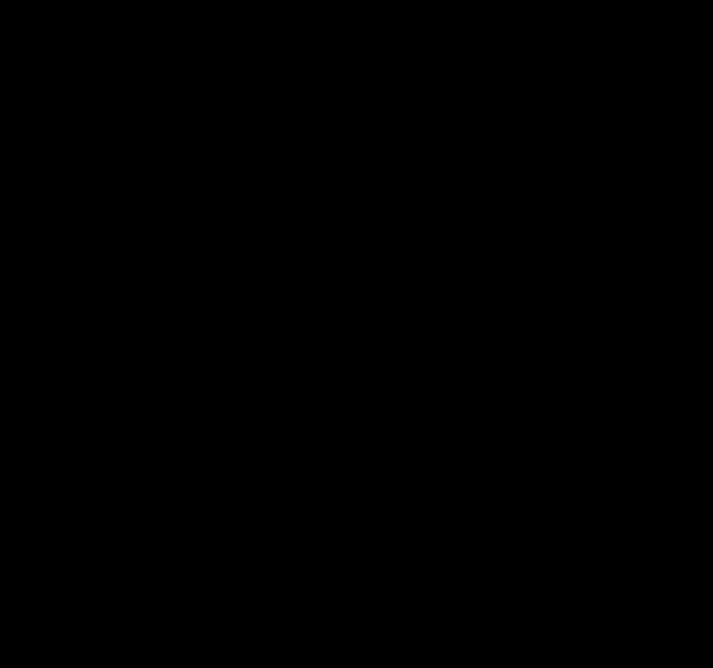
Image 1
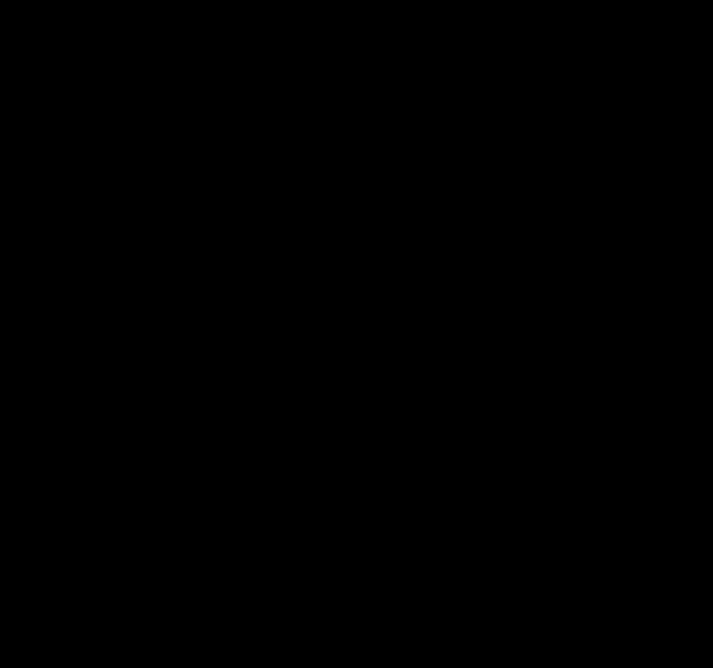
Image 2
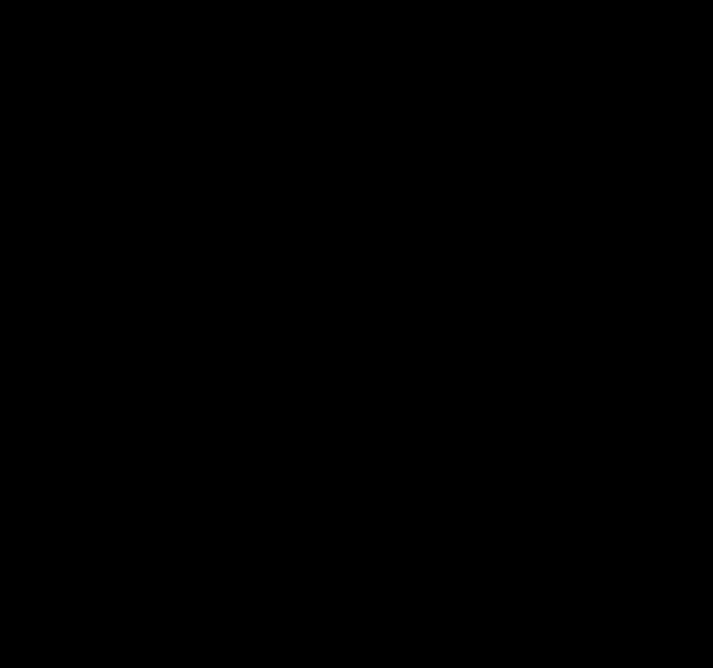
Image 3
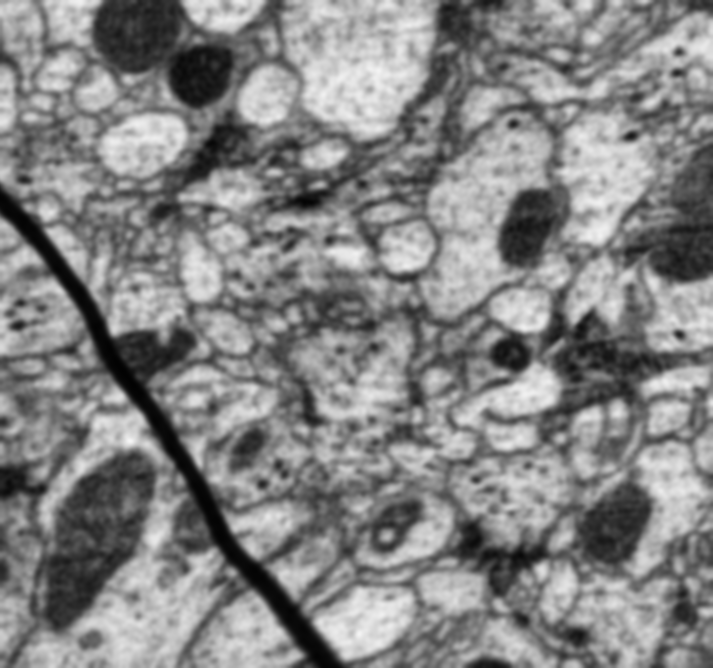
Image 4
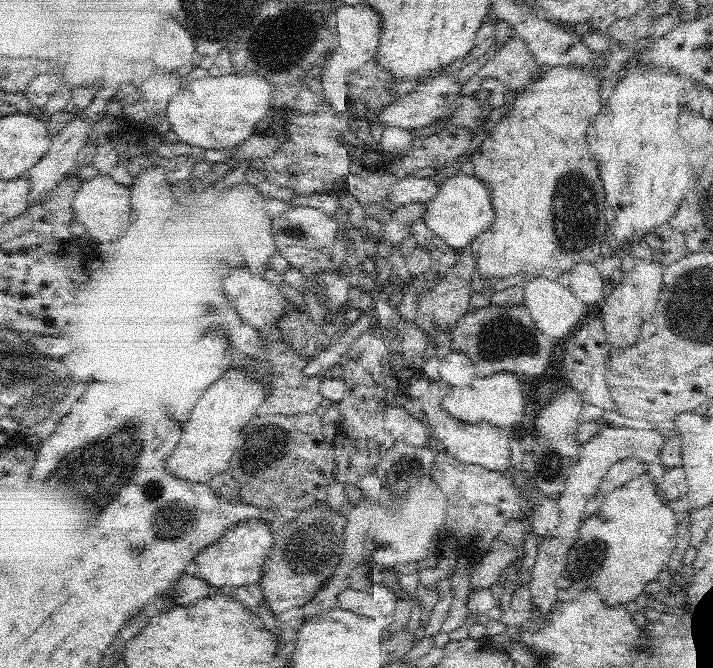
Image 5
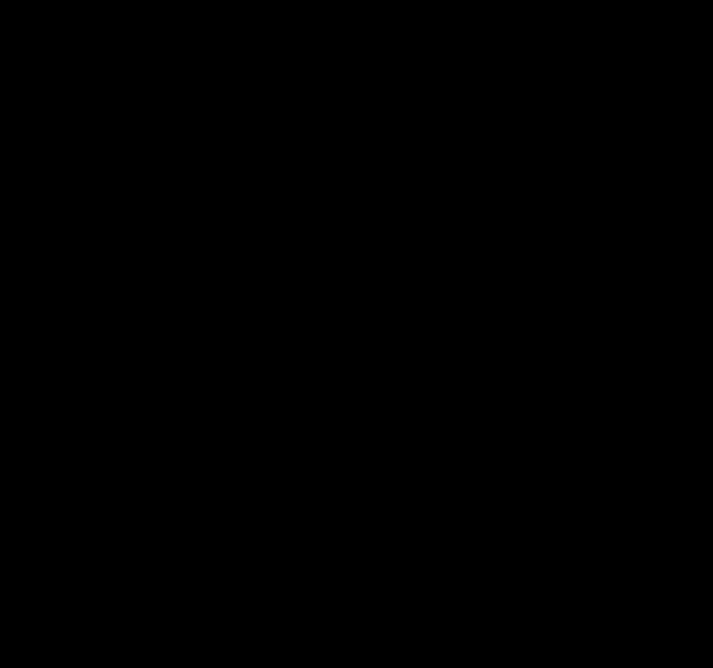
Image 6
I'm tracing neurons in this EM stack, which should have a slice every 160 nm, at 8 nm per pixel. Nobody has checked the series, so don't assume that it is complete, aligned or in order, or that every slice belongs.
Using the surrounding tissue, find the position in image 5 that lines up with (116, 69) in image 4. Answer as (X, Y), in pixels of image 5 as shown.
(190, 35)

